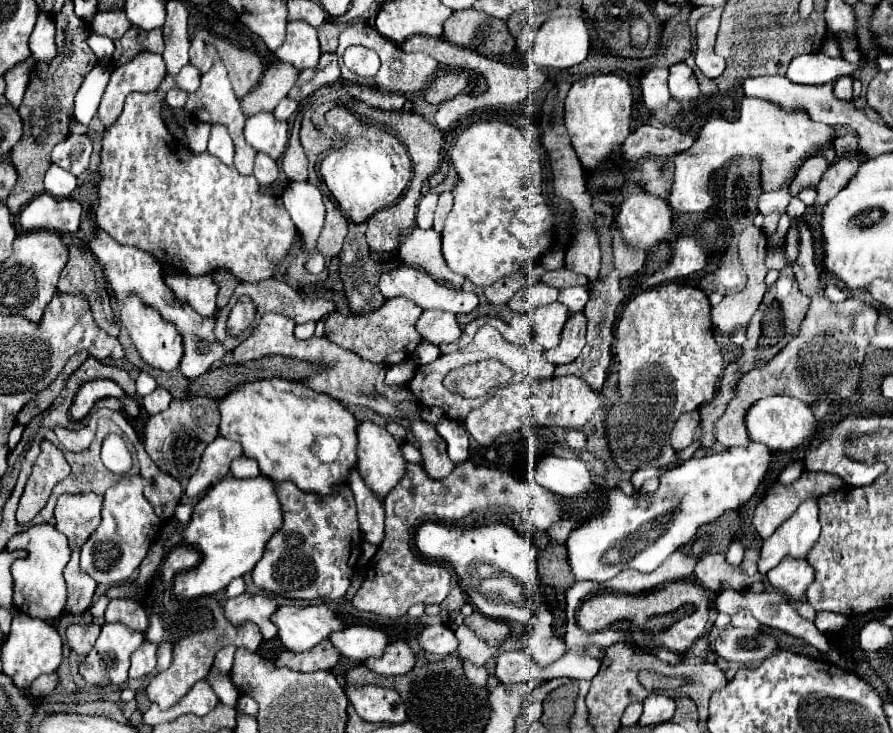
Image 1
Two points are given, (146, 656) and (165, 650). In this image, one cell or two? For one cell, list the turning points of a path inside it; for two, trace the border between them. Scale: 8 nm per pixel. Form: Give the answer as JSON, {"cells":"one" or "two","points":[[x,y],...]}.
{"cells":"two","points":[[150,678],[151,674],[154,672],[157,663],[157,650],[159,646]]}

